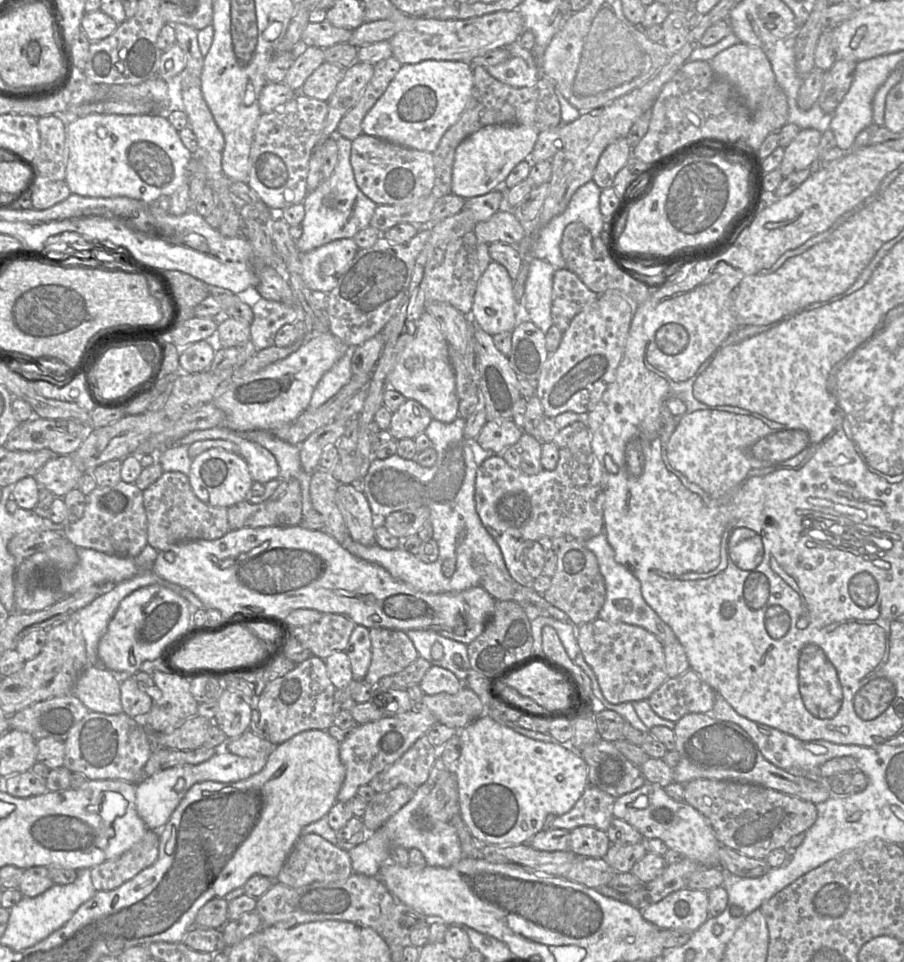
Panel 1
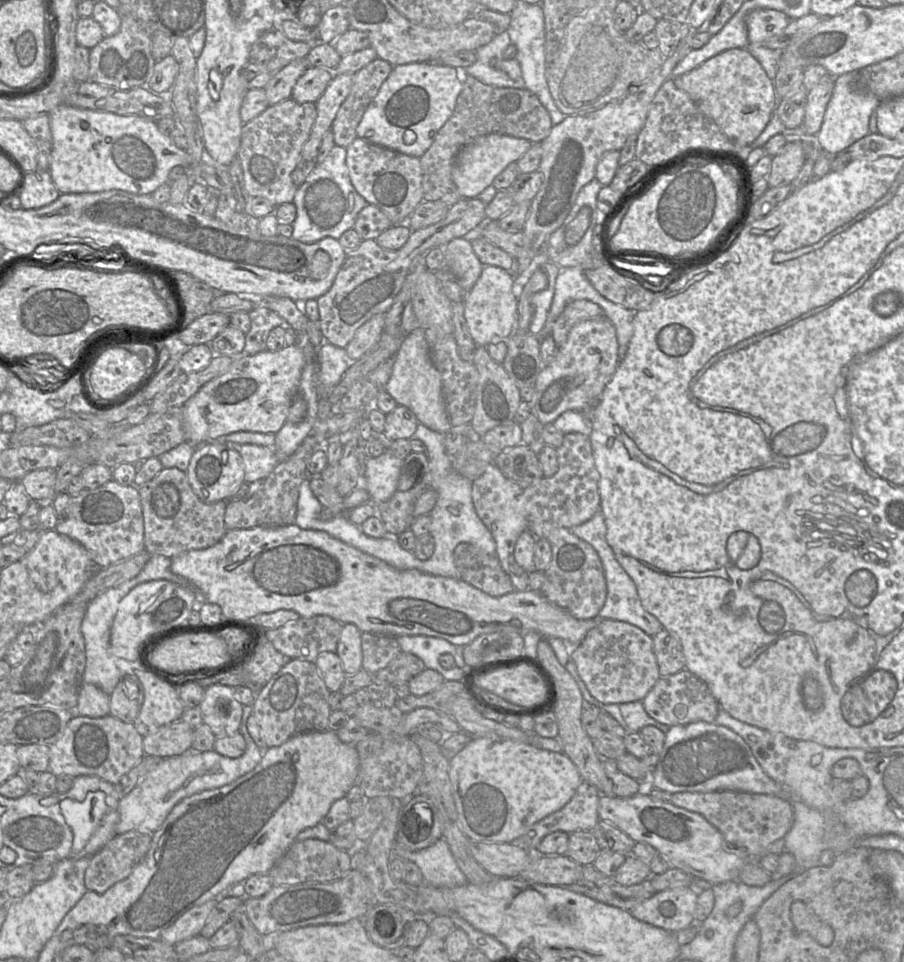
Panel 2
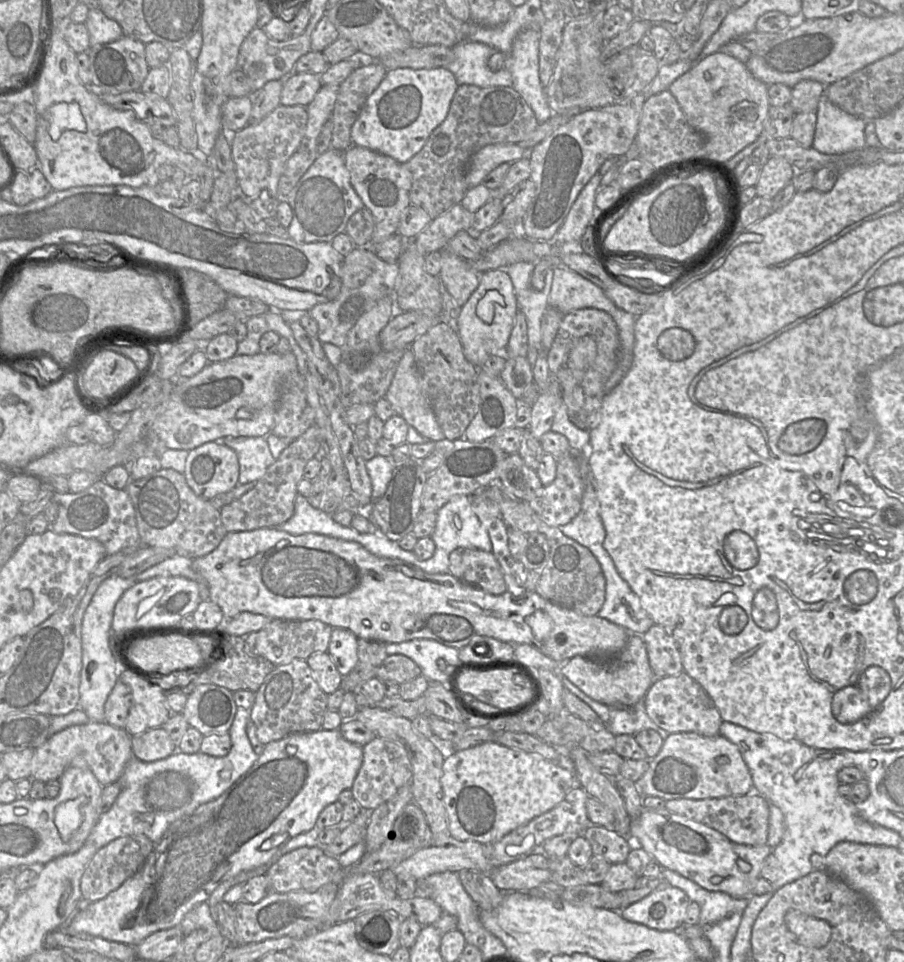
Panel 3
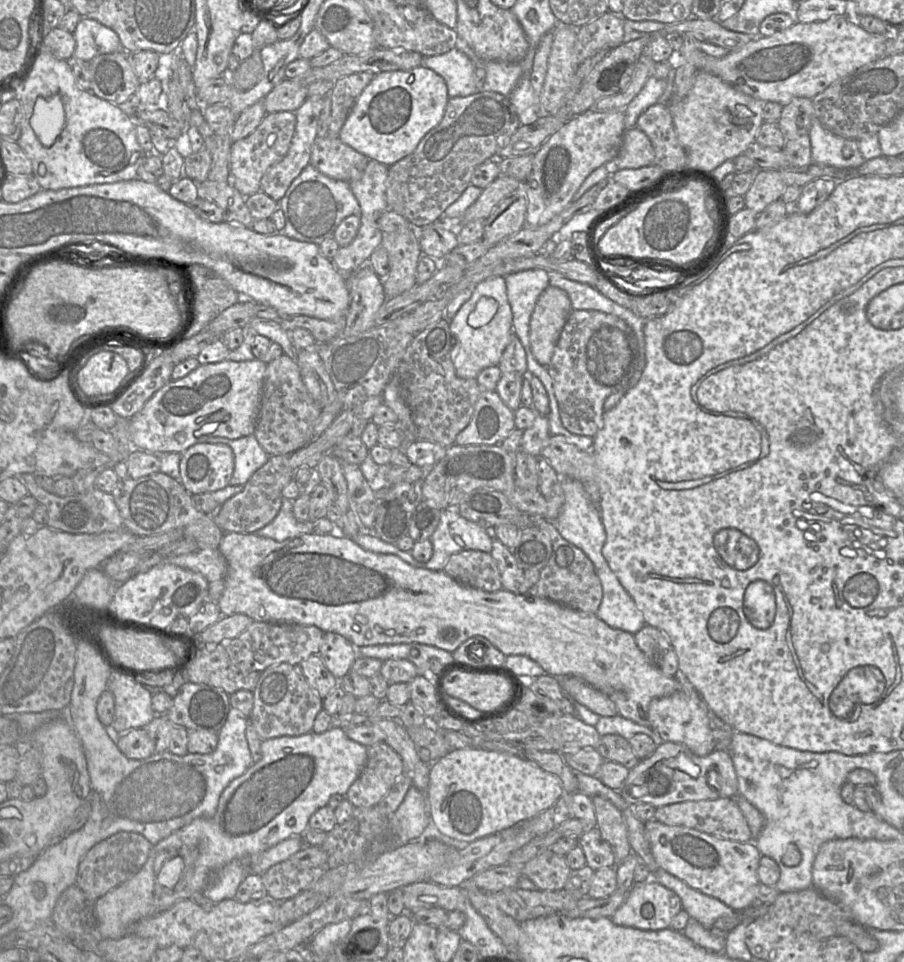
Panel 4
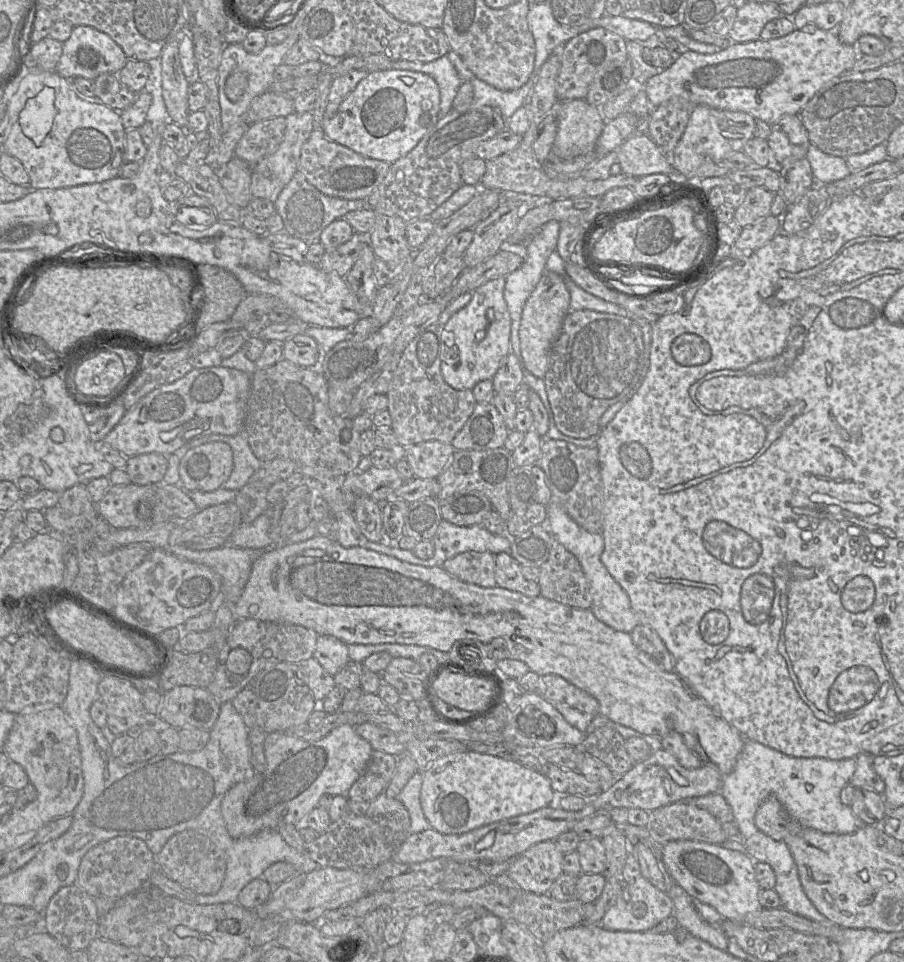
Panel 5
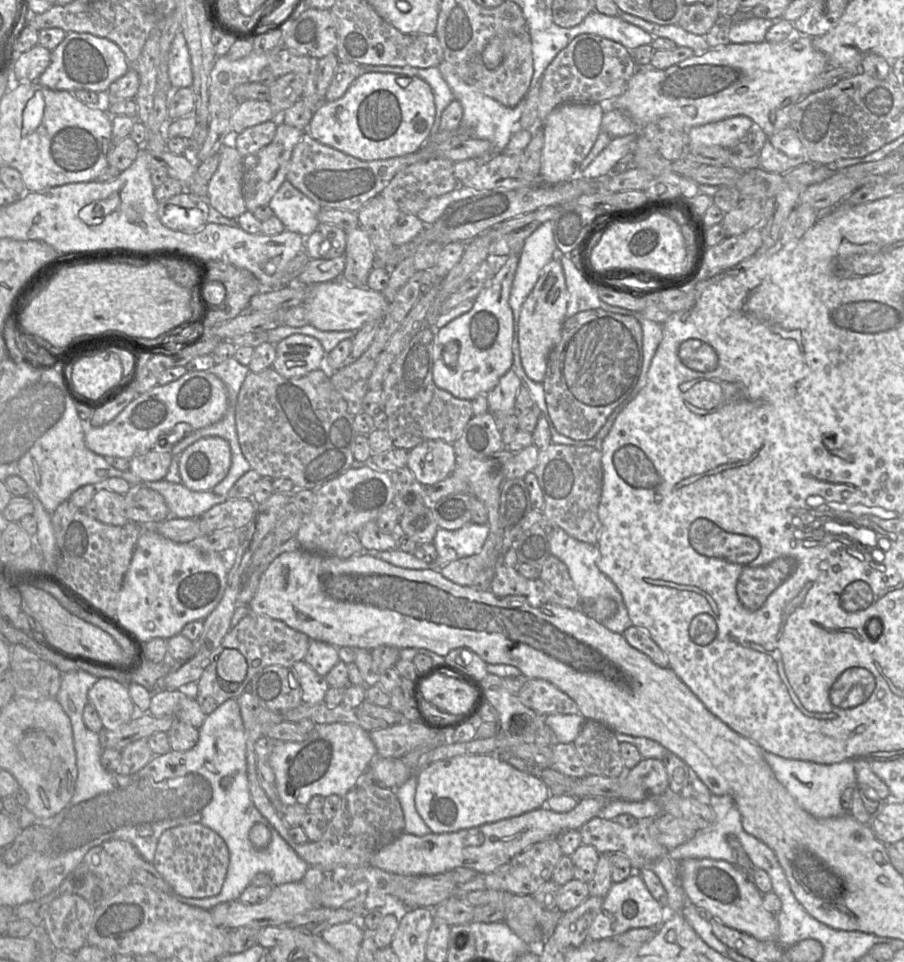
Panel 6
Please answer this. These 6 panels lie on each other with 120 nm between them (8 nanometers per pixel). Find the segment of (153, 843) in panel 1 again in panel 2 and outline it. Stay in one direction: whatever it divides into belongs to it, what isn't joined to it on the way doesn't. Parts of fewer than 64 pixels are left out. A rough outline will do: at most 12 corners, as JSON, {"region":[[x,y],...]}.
{"region":[[152,834],[115,835],[91,857],[87,890],[103,894],[146,857]]}

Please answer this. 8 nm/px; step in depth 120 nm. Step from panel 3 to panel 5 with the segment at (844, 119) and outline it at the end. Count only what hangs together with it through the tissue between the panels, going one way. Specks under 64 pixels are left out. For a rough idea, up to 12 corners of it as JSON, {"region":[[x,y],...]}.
{"region":[[810,143],[806,158],[816,183],[826,185],[852,173],[846,159]]}

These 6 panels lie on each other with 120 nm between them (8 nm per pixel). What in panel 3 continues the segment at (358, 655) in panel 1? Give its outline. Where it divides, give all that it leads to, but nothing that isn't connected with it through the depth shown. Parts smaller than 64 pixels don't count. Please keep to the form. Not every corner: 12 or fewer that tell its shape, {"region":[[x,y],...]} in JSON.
{"region":[[333,628],[327,653],[345,677],[359,663],[357,636]]}

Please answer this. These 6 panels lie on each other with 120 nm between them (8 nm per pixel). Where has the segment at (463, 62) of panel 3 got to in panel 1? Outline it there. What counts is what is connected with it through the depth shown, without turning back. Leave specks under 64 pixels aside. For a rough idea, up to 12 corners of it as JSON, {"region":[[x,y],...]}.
{"region":[[518,40],[506,47],[510,58],[487,72],[511,87],[532,87],[541,71]]}

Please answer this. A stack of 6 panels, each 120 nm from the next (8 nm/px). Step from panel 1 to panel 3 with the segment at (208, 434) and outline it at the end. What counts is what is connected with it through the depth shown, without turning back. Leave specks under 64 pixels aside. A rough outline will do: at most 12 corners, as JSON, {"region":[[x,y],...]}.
{"region":[[224,437],[237,454],[234,500],[251,490],[275,461],[266,437]]}

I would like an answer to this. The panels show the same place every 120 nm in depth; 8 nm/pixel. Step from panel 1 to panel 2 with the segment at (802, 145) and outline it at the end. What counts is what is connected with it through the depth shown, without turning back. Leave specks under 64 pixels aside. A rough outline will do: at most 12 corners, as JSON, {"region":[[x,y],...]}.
{"region":[[798,139],[772,158],[769,187],[790,185],[806,162]]}

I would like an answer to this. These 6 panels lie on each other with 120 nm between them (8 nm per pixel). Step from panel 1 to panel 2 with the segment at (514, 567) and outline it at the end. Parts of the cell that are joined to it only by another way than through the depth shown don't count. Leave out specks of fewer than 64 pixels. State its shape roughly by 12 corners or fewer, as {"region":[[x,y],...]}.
{"region":[[564,434],[557,472],[526,488],[494,463],[472,483],[476,513],[517,591],[531,521],[571,528],[600,511],[590,437]]}

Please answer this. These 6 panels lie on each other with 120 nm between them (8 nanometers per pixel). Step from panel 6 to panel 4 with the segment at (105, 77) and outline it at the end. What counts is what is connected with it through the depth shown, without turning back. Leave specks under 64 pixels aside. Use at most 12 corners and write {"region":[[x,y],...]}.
{"region":[[81,18],[73,60],[122,50],[117,33]]}

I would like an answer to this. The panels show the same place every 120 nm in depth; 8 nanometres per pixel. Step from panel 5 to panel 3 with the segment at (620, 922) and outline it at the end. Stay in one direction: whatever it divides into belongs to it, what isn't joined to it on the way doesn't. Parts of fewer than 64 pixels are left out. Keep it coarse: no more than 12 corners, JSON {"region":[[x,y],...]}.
{"region":[[665,884],[619,912],[651,929],[679,931],[689,904]]}

